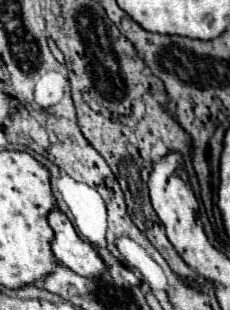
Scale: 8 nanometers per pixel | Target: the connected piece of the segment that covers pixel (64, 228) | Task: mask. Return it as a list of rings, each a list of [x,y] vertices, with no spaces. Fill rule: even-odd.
[[[54,209],[48,215],[48,221],[54,229],[52,253],[56,255],[58,263],[66,265],[82,277],[100,277],[108,269],[104,259],[98,255],[96,247],[78,237],[70,219],[62,211]]]

